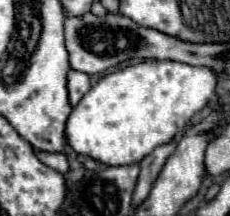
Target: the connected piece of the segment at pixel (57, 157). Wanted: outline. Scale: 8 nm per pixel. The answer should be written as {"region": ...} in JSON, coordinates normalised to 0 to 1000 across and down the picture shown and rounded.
{"region":[[[152,694],[152,713],[161,713],[161,731],[187,759],[204,759],[230,787],[257,787],[265,806],[283,806],[300,787],[300,750],[291,750],[291,731],[265,704],[178,704],[178,694]]]}

